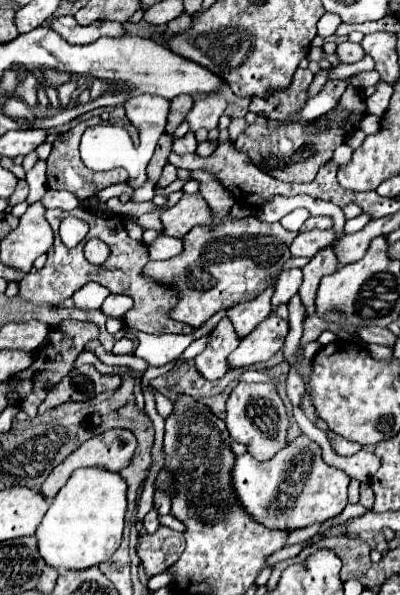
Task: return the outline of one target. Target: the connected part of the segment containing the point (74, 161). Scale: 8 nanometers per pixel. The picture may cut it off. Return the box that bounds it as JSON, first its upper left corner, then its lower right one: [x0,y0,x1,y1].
[48,121,128,199]

